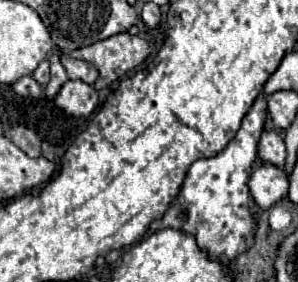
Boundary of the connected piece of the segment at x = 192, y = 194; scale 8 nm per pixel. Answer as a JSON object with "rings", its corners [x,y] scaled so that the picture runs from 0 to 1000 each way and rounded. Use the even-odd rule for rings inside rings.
{"rings":[[[872,344],[852,358],[846,387],[812,429],[805,465],[758,514],[752,535],[738,535],[718,557],[685,557],[644,578],[644,592],[624,613],[604,684],[591,691],[564,748],[537,777],[503,791],[497,826],[523,826],[557,805],[631,826],[658,848],[664,876],[705,918],[725,918],[745,940],[765,940],[772,926],[792,918],[792,904],[819,897],[852,848],[852,770],[832,734],[839,677],[826,649],[846,613],[846,578],[859,571],[859,514],[886,457],[886,422],[893,422],[893,358]],[[611,734],[631,748],[624,777],[591,770]]]}

